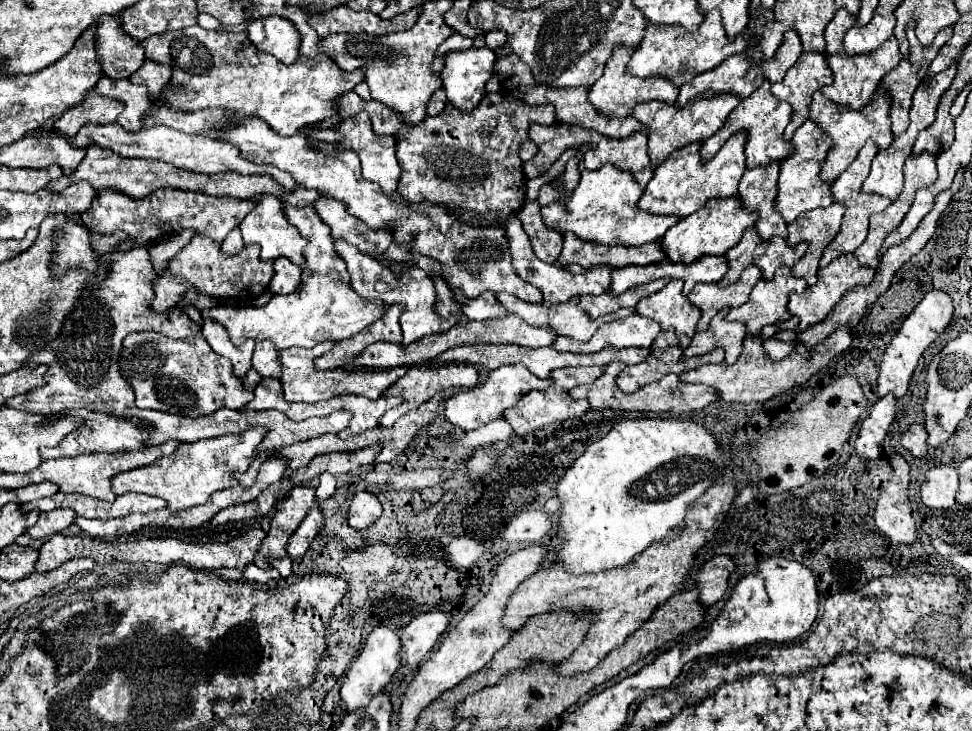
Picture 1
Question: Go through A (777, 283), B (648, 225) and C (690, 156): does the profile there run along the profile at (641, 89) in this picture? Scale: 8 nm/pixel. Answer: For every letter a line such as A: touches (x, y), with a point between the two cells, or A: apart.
A: apart
B: apart
C: apart

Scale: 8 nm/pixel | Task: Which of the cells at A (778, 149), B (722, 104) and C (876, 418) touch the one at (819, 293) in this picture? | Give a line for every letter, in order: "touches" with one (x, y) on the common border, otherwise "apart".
A: apart
B: apart
C: apart

